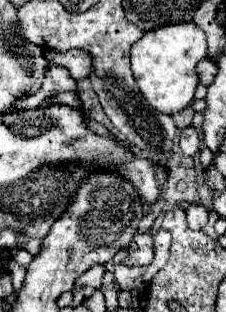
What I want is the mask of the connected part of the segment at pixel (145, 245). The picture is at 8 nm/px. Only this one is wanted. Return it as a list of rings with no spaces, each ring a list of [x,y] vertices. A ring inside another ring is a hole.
[[[150,232],[144,234],[144,236],[134,234],[134,238],[128,246],[128,252],[130,252],[130,256],[124,260],[124,264],[128,264],[128,266],[148,266],[154,258],[154,254],[152,254],[154,252],[152,250],[152,234]]]

